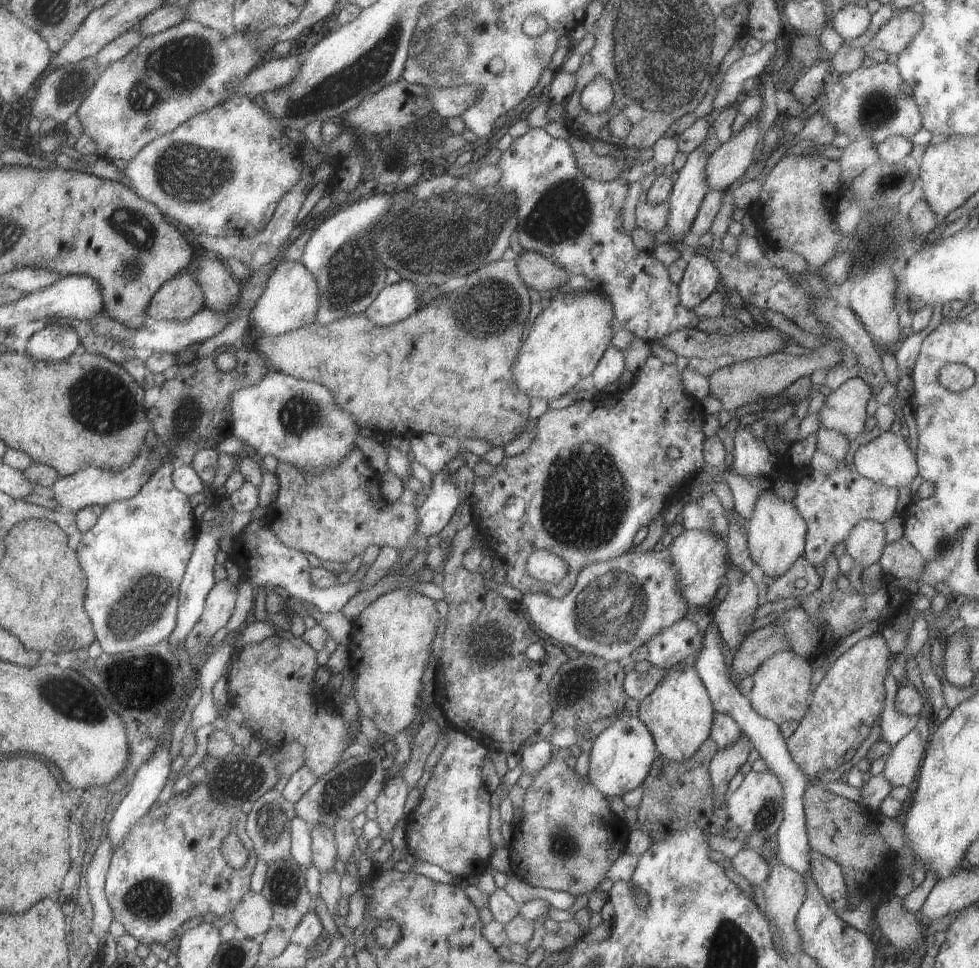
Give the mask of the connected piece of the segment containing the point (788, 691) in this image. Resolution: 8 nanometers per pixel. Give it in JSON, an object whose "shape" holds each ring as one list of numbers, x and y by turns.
{"shape":[[781,651,766,658,751,675,752,689,748,698,751,708,760,716,773,721,777,726,782,722,795,721,797,724,807,712,811,702,810,661,788,651]]}

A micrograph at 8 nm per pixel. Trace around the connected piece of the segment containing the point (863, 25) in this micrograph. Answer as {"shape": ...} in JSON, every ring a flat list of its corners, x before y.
{"shape":[[845,3,841,9,832,14,832,27,845,41,863,34,869,26,870,12,864,6]]}

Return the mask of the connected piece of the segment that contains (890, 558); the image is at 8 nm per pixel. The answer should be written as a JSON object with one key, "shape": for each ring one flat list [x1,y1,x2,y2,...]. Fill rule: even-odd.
{"shape":[[903,536,884,546,878,562,883,574,895,579,920,579,926,565,925,557]]}

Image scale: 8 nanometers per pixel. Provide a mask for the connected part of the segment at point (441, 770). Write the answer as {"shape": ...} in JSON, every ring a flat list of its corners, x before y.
{"shape":[[446,723,441,732,447,741,422,788,417,808,406,815,404,840,417,861,437,865,453,878,475,878,485,872,492,854,488,835,491,792,482,779,482,767,489,750,451,724]]}

